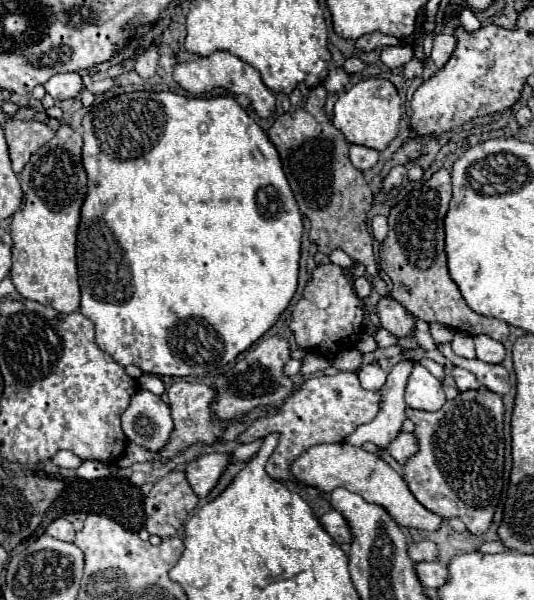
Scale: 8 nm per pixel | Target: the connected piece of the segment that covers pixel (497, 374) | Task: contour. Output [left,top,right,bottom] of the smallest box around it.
[439,346,511,396]

